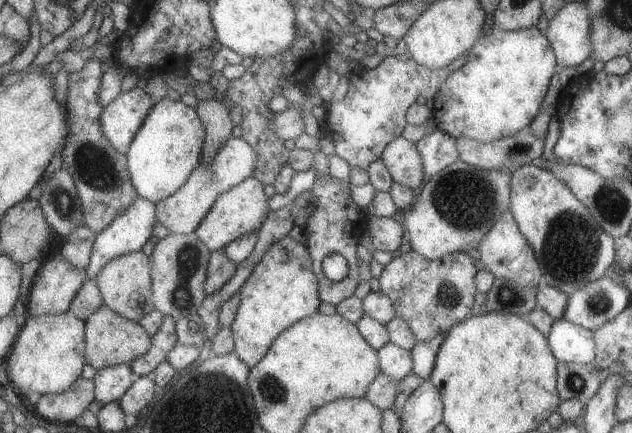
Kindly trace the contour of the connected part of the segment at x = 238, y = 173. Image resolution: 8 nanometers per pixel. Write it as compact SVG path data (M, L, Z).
M244 136L231 138L223 148L223 152L219 152L213 166L207 166L205 162L199 164L199 168L195 168L194 175L187 180L187 184L175 196L158 204L160 222L165 224L172 233L197 232L210 215L219 197L253 177L255 171L258 170L258 162L259 152L255 150L251 142L247 142Z

